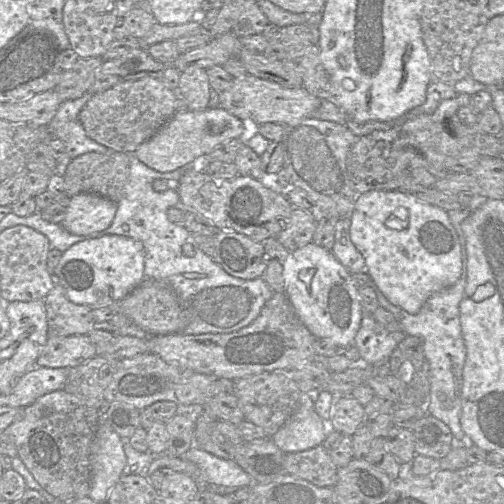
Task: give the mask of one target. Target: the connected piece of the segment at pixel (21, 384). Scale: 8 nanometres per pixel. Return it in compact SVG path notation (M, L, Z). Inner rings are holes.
M36 367L22 375L14 384L20 391L17 408L25 408L48 393L62 390L69 371L70 368Z

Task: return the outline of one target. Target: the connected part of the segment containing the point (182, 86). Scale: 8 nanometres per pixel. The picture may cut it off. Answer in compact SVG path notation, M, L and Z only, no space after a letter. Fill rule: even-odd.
M188 67L180 75L178 88L188 103L188 109L198 111L210 107L212 88L205 69Z

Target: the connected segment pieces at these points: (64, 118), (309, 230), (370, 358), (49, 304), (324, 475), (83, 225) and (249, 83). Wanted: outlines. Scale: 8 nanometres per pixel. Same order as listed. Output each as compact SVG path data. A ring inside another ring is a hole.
M85 93L77 99L63 101L47 125L51 137L59 138L65 144L65 151L58 157L55 172L60 176L64 175L68 164L79 155L88 152L103 154L114 151L89 138L79 120L79 113L90 97L90 94Z
M294 208L276 238L291 252L313 241L316 226L317 222L310 211Z
M362 315L353 345L358 349L363 363L384 364L405 336L402 331L395 333L387 331L372 316Z
M56 284L43 299L48 337L88 335L95 320L91 308L72 303L65 289Z
M322 445L285 453L284 465L287 474L305 479L318 487L333 488L337 482L338 467Z
M79 193L70 198L63 227L71 234L88 236L107 229L115 217L117 204L93 193Z
M251 74L234 78L232 85L219 94L219 105L227 112L241 119L247 131L257 132L263 123L273 122L288 125L310 117L317 110L321 100L306 88L285 87L274 81Z

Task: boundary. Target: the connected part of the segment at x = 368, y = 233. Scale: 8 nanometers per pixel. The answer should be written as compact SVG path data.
M373 190L362 194L349 215L350 239L363 255L366 272L387 300L416 314L433 294L452 286L461 276L461 247L448 212L401 191Z

